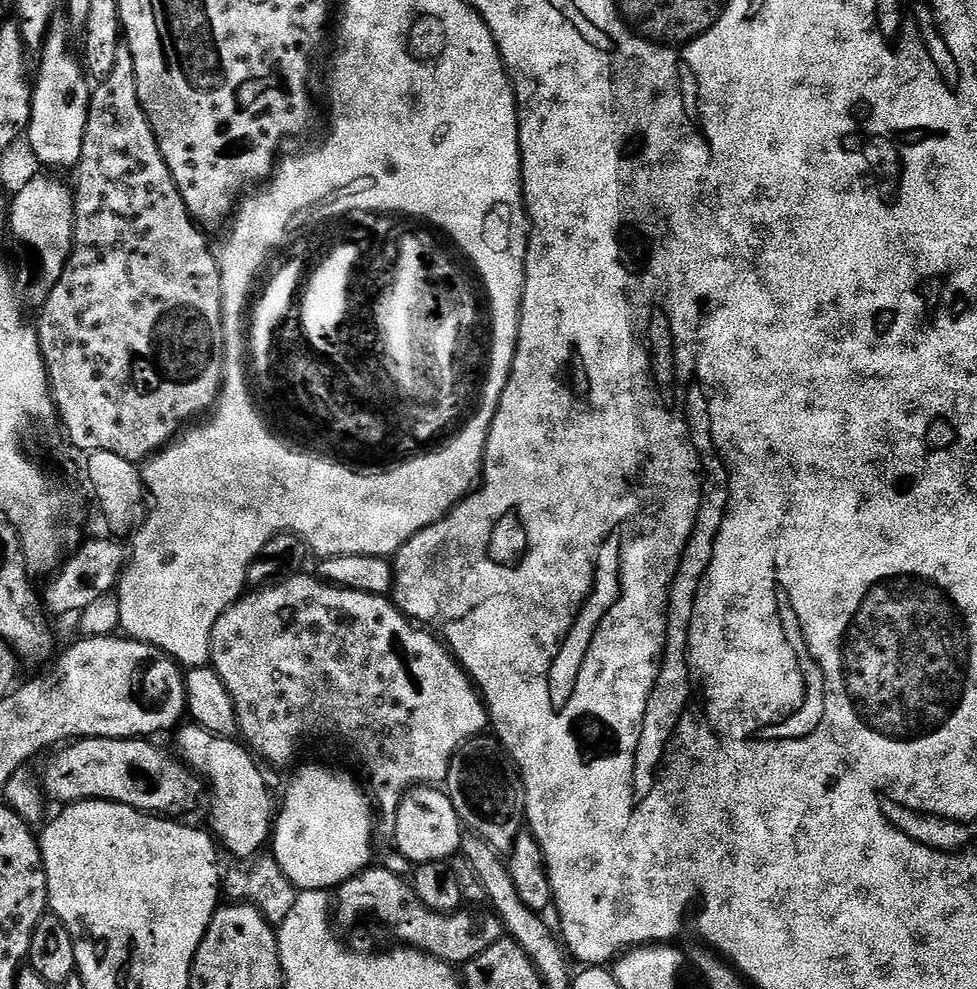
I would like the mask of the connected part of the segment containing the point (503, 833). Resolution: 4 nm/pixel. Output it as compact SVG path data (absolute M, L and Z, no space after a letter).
M481 734L470 738L463 744L460 751L453 756L446 781L446 791L454 810L458 814L461 825L467 831L478 834L501 854L512 851L512 846L520 836L526 824L524 815L524 783L512 759L507 754L502 754L500 741L492 734Z

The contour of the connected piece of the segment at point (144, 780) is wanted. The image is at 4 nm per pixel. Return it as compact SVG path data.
M90 736L77 739L61 747L45 766L43 795L49 801L57 800L60 806L77 804L80 800L113 800L139 812L180 814L176 812L182 811L196 792L192 785L193 773L179 759L171 760L152 744L155 743L148 738L111 740Z

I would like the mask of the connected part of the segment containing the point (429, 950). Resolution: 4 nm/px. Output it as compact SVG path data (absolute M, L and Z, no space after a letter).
M369 866L357 876L352 876L334 892L334 924L341 933L352 932L356 940L364 940L369 936L373 945L388 946L395 943L400 946L416 948L420 952L430 954L439 960L445 960L453 966L463 966L470 963L486 946L494 946L505 935L504 924L498 918L484 920L481 924L460 924L459 915L447 912L432 912L416 897L416 891L403 875L390 871L387 866Z

